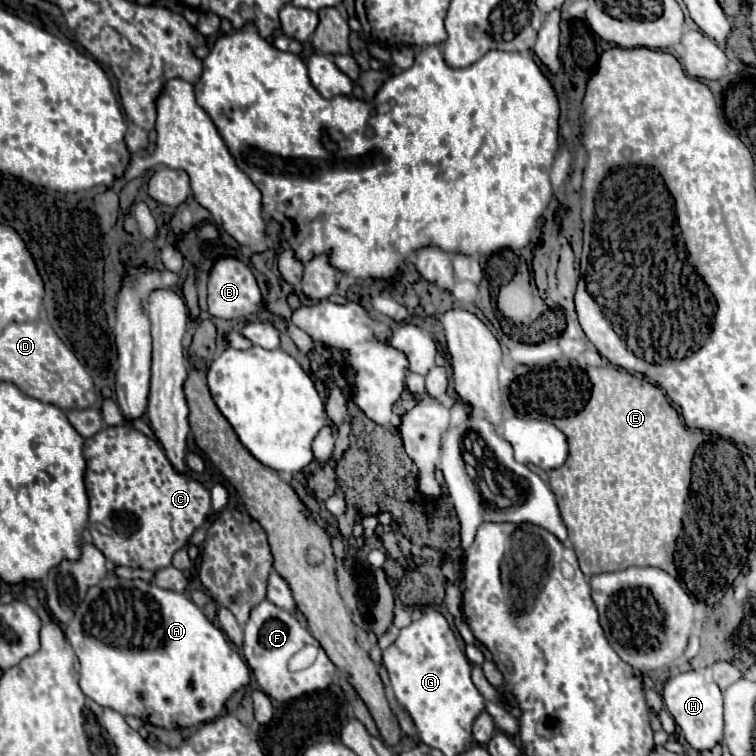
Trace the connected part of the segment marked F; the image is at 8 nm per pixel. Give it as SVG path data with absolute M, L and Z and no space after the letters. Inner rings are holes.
M262 601L260 605L256 605L250 613L248 623L244 625L244 657L260 685L260 689L280 701L292 701L298 699L306 693L316 693L316 691L326 691L336 675L336 667L332 665L332 661L328 659L328 655L324 651L320 651L318 661L314 665L310 665L306 671L288 671L288 661L294 653L298 653L306 641L308 641L310 633L308 629L296 619L296 615L276 607L272 601Z

